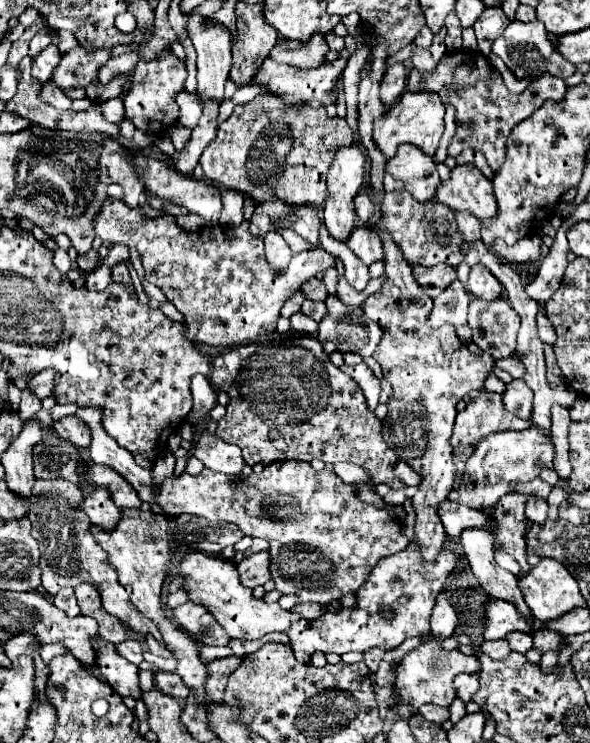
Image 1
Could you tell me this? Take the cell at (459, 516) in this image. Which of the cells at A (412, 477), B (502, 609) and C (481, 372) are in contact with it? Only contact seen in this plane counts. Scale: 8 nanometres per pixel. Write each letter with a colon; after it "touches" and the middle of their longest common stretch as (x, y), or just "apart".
A: apart
B: apart
C: touches (440, 519)

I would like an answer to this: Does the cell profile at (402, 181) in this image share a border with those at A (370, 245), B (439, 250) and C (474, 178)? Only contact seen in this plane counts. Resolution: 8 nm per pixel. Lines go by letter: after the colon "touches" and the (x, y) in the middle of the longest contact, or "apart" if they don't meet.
A: apart
B: touches (410, 193)
C: touches (434, 190)

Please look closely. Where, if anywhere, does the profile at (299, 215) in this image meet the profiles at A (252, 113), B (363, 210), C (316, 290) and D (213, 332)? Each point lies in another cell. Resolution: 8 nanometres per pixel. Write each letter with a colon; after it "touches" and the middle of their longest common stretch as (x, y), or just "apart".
A: touches (285, 202)
B: apart
C: apart
D: touches (252, 233)

